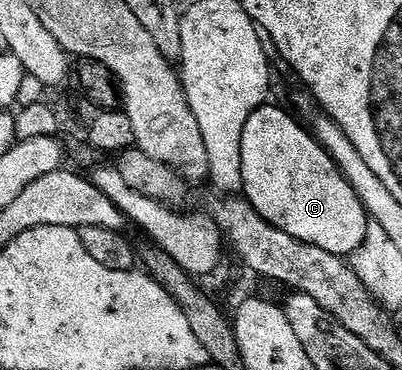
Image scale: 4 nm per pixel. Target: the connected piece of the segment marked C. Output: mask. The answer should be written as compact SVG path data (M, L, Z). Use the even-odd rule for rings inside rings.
M263 105L248 117L242 138L242 189L241 194L250 202L252 209L264 217L273 227L279 227L296 241L316 245L324 253L343 257L353 256L364 245L368 225L372 222L366 206L360 201L356 189L342 176L342 171L333 157L318 144L317 139L305 126L302 127L286 111Z

